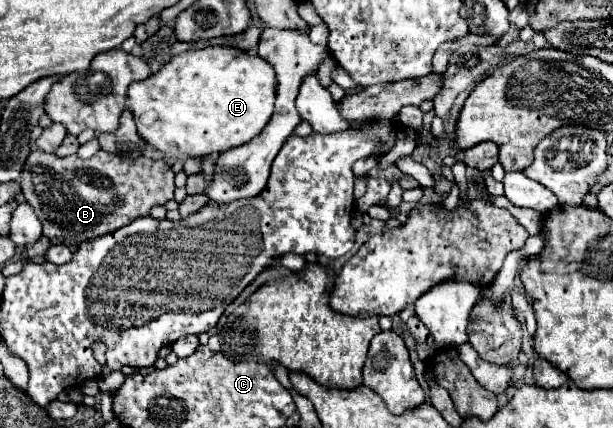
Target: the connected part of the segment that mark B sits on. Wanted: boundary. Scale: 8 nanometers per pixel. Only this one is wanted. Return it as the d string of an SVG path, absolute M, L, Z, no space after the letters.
M34 148L20 174L26 202L34 208L52 244L78 248L80 242L110 234L136 218L148 216L152 206L164 206L174 198L174 172L162 160L124 158L100 150L90 160L78 156L60 158Z

